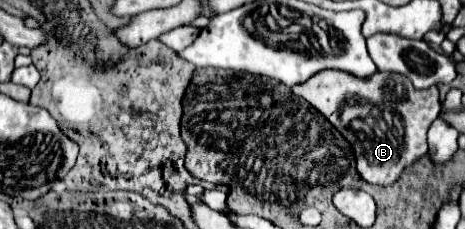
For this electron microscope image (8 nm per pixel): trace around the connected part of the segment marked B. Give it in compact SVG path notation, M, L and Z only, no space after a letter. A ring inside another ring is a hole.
M327 69L327 71L315 73L309 81L295 85L291 91L303 97L323 117L327 117L329 123L351 143L353 155L357 161L357 171L361 179L365 179L371 185L393 185L401 177L401 171L405 171L407 165L415 163L427 153L427 129L441 113L437 87L417 91L407 77L385 77L385 73L381 71L371 75L369 79L359 79L345 71ZM347 111L351 111L353 117L343 119L343 113Z

